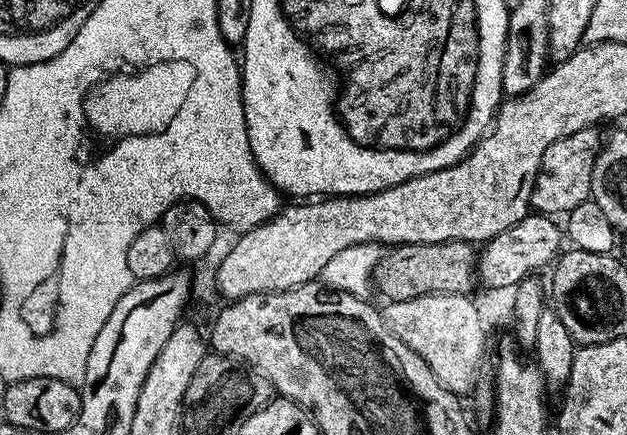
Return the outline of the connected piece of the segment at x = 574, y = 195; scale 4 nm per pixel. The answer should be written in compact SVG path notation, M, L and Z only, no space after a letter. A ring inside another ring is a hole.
M596 127L574 131L574 135L566 135L546 147L546 155L542 155L540 170L532 188L531 208L537 214L567 215L583 201L591 198L594 163L598 159L602 144L600 131Z

